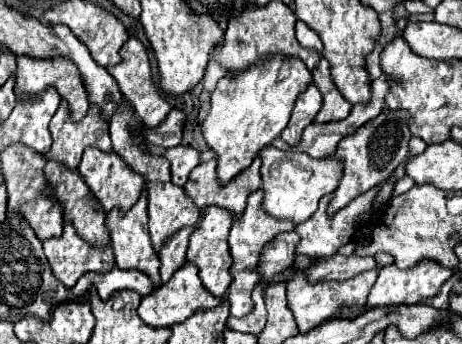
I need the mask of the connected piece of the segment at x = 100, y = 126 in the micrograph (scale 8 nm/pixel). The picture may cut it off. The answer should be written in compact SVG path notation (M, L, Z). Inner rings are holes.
M63 100L49 124L49 130L53 136L53 144L47 152L47 158L61 162L69 168L79 166L79 160L87 146L97 146L103 152L113 150L109 138L109 122L99 120L95 108L91 108L83 120L75 122L71 120L71 110Z

